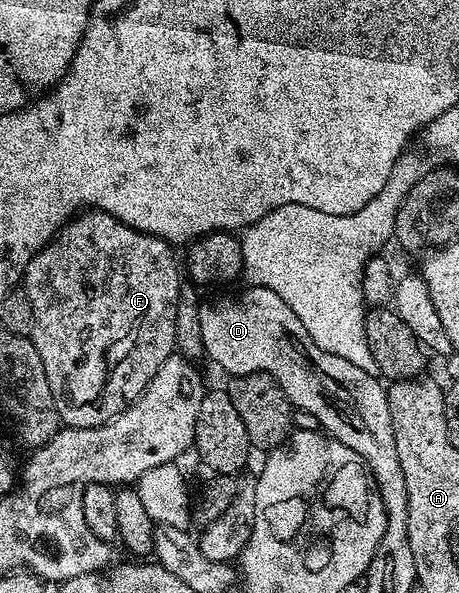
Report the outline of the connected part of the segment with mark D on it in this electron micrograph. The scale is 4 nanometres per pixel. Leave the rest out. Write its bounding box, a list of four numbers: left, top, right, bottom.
[201,285,408,544]

